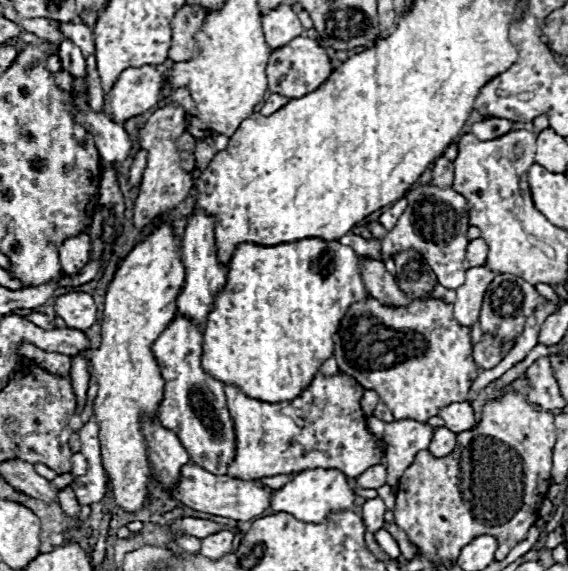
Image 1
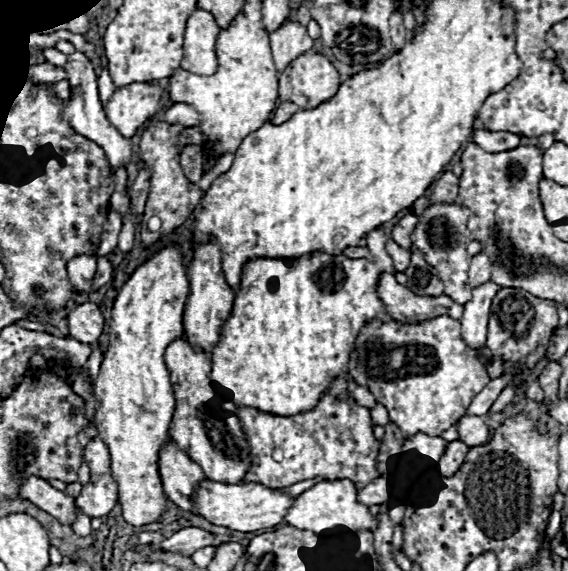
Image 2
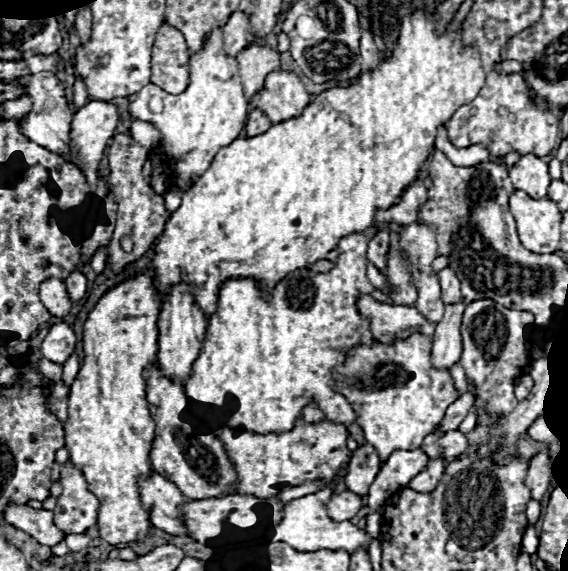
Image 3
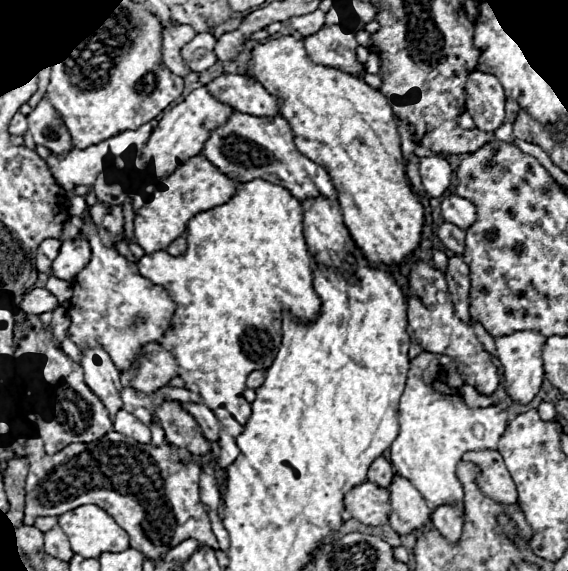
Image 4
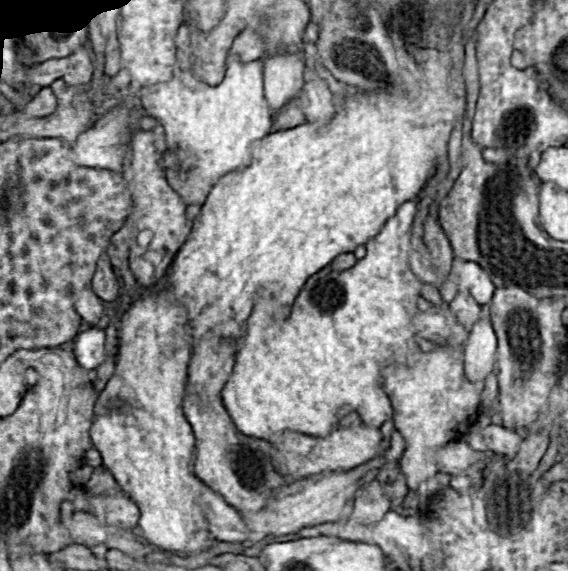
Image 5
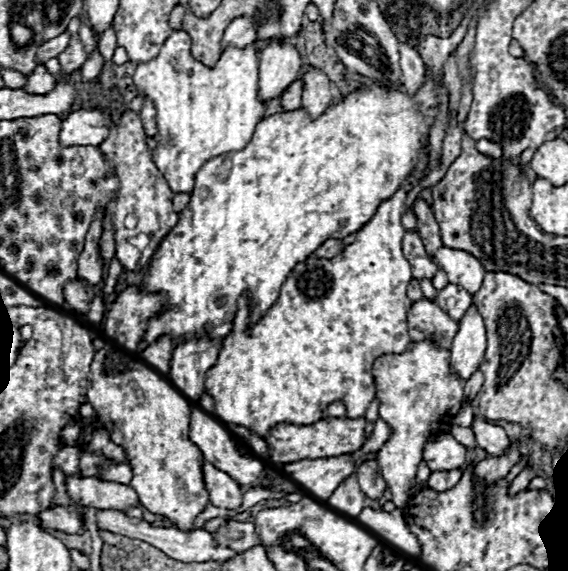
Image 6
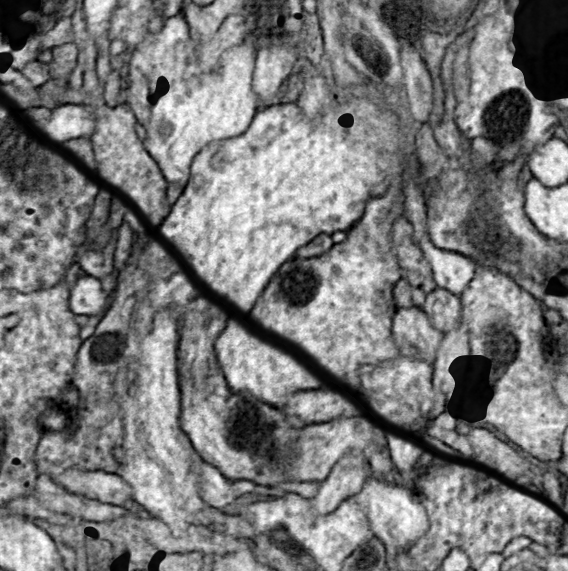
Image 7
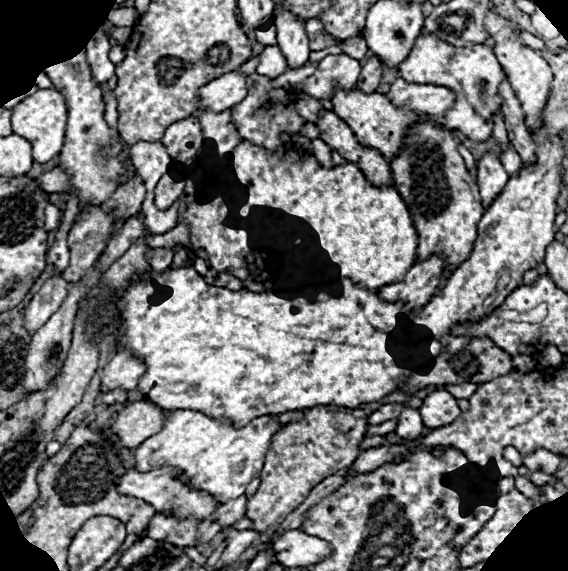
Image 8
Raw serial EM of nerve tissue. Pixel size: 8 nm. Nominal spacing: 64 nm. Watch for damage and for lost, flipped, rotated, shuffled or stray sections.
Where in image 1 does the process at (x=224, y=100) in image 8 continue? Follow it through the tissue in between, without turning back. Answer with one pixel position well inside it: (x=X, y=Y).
(x=467, y=307)

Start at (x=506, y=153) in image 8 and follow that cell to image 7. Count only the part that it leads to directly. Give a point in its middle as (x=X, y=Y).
(x=211, y=517)

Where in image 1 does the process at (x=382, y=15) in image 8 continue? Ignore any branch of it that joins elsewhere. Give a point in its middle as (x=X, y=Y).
(x=313, y=495)

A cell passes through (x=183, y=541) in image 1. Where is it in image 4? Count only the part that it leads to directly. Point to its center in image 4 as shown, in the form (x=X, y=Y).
(x=197, y=54)

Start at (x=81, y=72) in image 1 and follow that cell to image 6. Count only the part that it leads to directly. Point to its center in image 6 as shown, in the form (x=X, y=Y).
(x=8, y=104)

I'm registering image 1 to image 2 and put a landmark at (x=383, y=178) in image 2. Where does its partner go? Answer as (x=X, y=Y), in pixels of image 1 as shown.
(x=375, y=167)

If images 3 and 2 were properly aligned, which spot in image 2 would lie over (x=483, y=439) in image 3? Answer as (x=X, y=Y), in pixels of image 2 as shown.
(x=510, y=427)

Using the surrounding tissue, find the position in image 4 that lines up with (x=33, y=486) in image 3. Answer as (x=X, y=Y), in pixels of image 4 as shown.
(x=381, y=42)

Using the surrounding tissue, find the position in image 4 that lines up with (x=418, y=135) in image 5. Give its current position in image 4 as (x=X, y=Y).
(x=257, y=524)

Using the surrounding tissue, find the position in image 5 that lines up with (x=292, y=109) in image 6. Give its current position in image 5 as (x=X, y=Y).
(x=298, y=125)

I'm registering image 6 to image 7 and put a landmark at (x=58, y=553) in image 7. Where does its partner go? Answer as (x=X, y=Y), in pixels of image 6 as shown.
(x=76, y=564)

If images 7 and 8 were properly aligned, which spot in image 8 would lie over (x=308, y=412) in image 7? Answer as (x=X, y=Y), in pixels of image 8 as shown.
(x=383, y=169)

